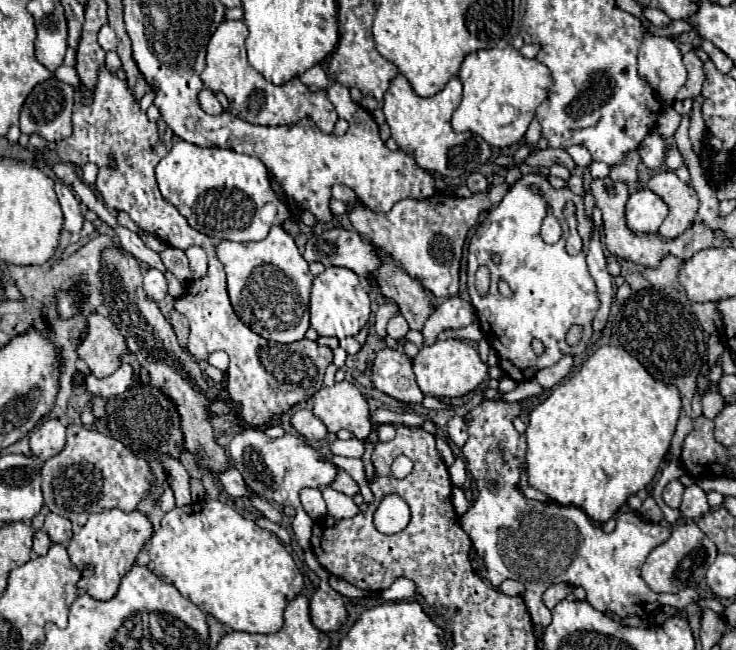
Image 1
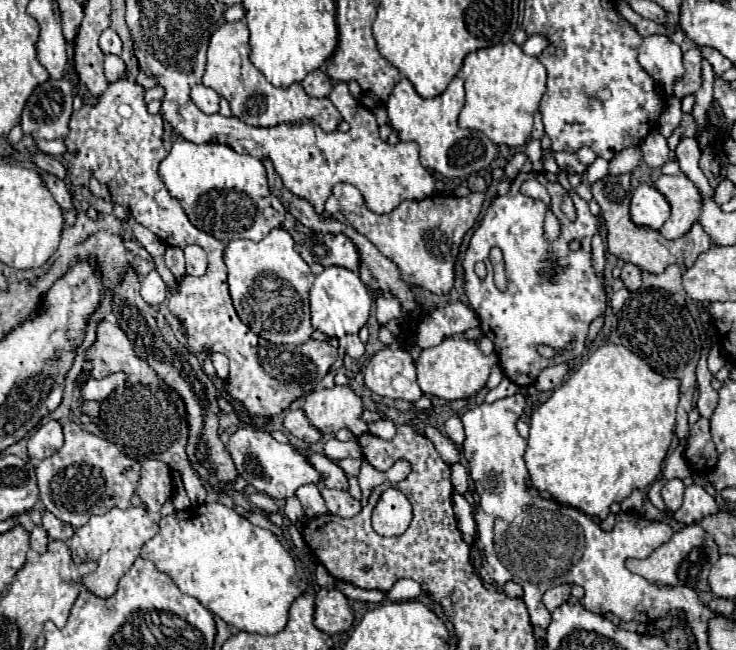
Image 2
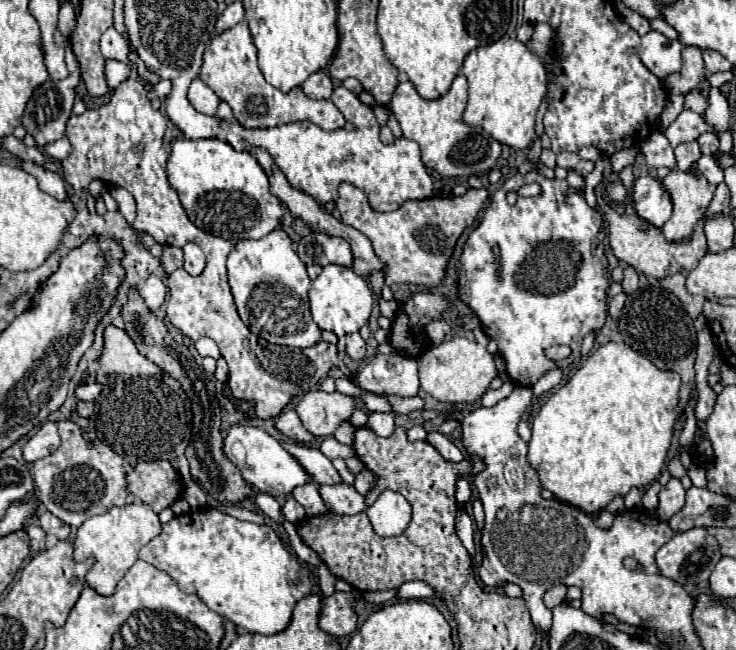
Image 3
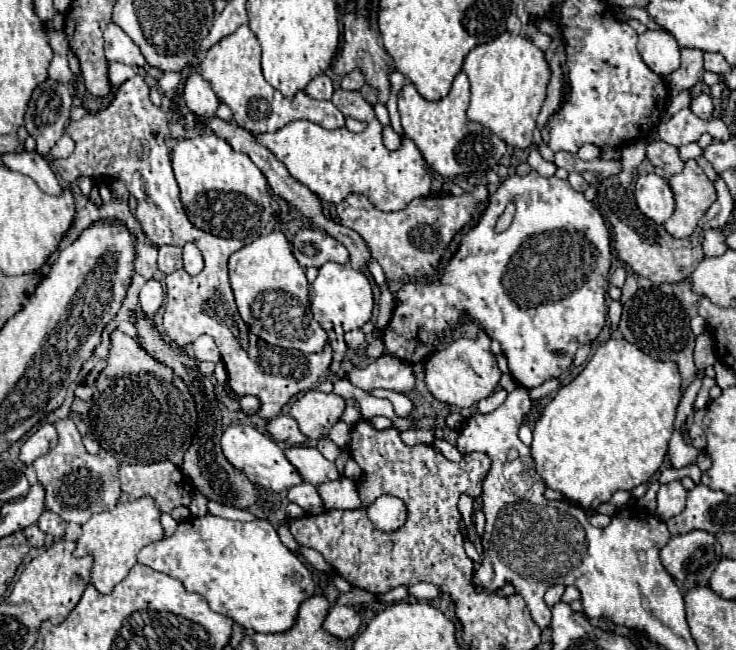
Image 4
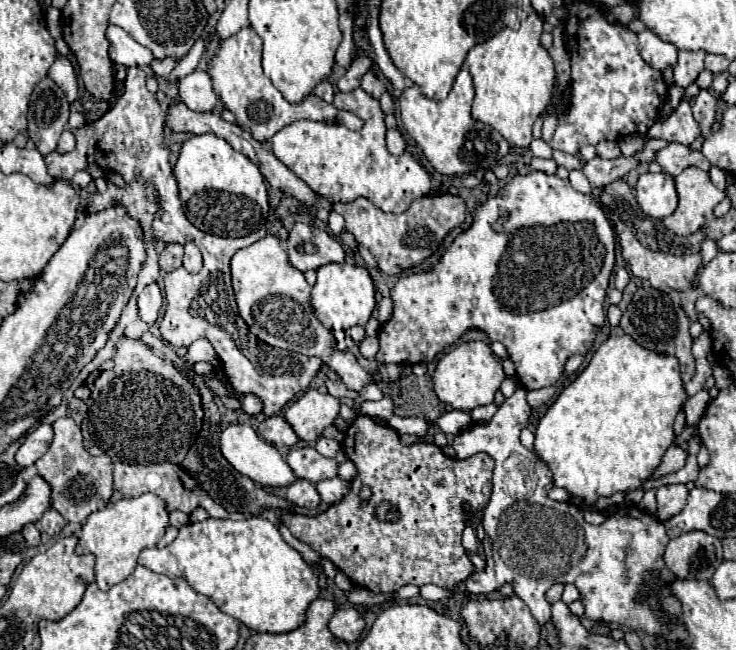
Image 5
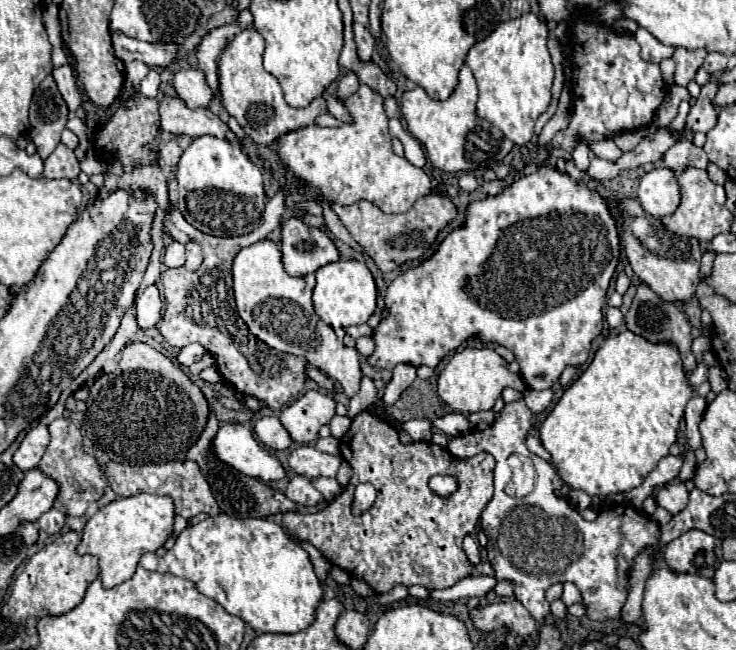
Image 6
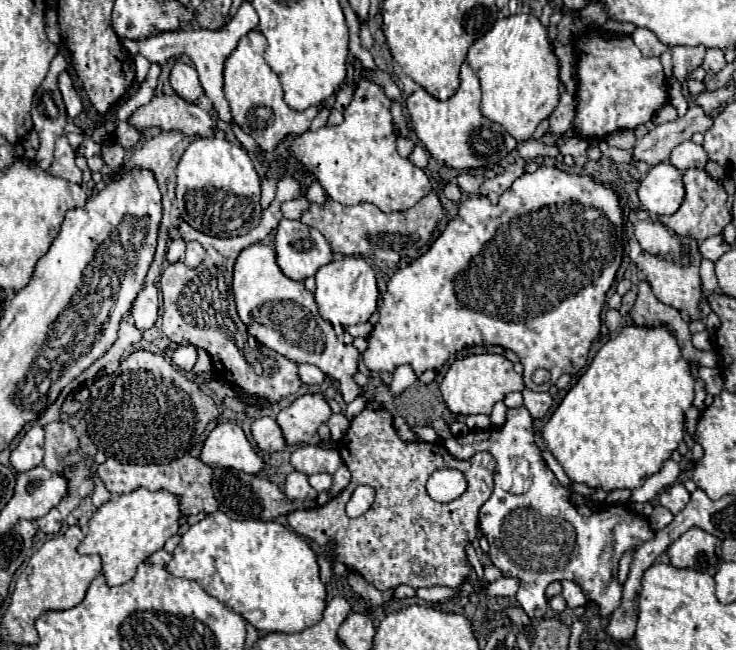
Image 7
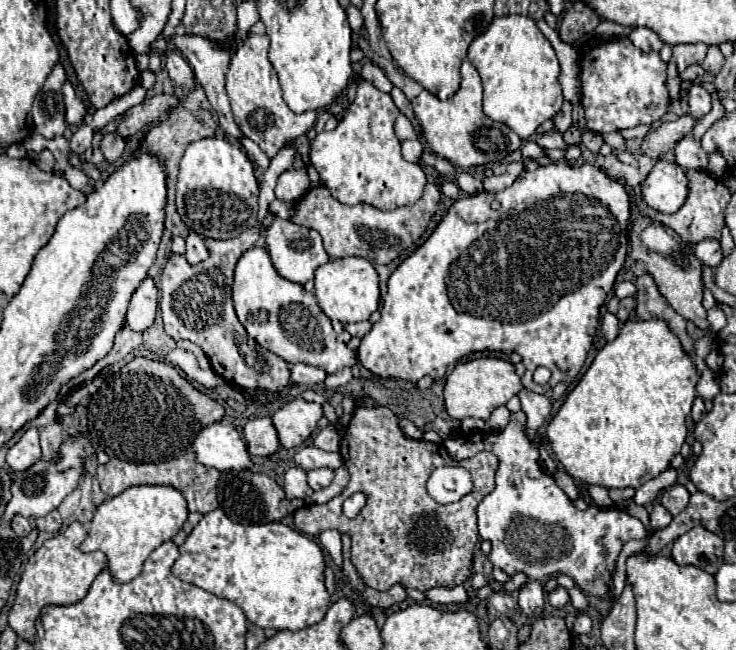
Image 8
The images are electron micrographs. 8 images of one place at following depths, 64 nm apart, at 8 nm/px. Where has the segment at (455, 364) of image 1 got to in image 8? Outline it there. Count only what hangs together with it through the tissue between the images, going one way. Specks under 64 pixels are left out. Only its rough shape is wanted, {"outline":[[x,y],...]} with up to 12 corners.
{"outline":[[478,358],[446,376],[452,418],[488,420],[520,390],[510,362]]}

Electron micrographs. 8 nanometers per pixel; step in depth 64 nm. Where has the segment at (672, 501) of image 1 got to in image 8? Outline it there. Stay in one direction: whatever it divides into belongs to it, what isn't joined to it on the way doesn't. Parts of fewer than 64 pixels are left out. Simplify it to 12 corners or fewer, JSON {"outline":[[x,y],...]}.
{"outline":[[682,484],[664,490],[662,506],[678,516],[688,506]]}

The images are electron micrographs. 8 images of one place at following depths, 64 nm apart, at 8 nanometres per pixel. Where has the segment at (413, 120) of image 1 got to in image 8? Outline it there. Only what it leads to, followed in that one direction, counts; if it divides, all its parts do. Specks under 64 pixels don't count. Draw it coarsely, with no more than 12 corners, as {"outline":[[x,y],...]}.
{"outline":[[470,60],[452,98],[412,100],[430,148],[458,168],[500,162],[518,134],[482,112]]}

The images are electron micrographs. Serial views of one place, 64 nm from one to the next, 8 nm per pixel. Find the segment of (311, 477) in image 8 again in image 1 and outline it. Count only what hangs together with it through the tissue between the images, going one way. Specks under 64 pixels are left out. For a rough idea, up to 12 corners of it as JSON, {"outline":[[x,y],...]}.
{"outline":[[324,488],[328,514],[336,520],[360,512],[350,496]]}

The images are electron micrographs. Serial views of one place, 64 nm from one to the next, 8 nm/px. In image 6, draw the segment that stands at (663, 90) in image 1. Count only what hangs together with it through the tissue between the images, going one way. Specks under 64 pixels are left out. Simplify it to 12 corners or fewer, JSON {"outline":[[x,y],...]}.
{"outline":[[638,28],[634,38],[644,60],[660,62],[672,56],[672,46]]}

